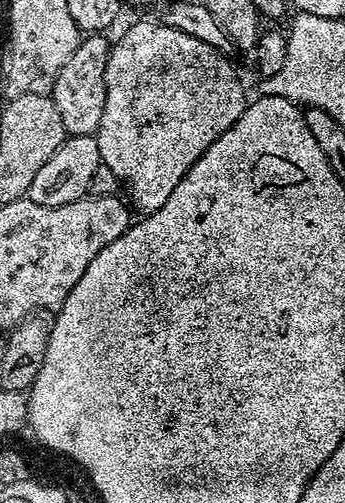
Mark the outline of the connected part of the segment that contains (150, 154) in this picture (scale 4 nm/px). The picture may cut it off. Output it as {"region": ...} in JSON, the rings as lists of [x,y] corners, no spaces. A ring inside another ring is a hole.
{"region":[[[151,20],[137,21],[119,41],[111,44],[109,62],[105,66],[105,110],[101,114],[101,126],[97,133],[99,158],[101,163],[109,166],[109,170],[113,170],[113,174],[117,174],[122,191],[124,193],[127,191],[126,199],[136,213],[146,214],[161,210],[161,206],[165,206],[165,201],[169,199],[169,194],[173,194],[177,182],[181,182],[181,178],[185,178],[189,166],[193,166],[193,162],[197,162],[197,158],[201,158],[201,154],[205,154],[205,150],[209,150],[209,146],[213,146],[213,142],[217,138],[221,138],[221,134],[225,134],[225,130],[229,130],[229,126],[238,124],[239,119],[245,114],[249,96],[243,93],[243,84],[239,81],[234,66],[227,60],[229,59],[224,53],[209,46],[208,43],[174,29],[173,26],[167,26],[162,22],[154,24]]]}

